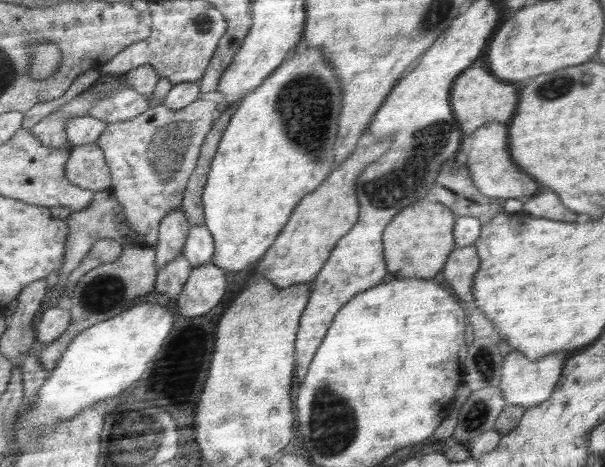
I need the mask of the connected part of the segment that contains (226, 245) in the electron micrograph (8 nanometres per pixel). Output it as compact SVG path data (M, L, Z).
M308 46L302 53L286 59L256 91L240 101L219 141L204 187L202 207L204 224L215 246L211 262L227 269L228 274L242 271L267 253L266 249L274 244L292 218L294 209L333 173L330 165L335 160L332 153L335 145L332 143L337 137L342 105L337 73L330 69L330 61L324 61L328 57L322 51Z

